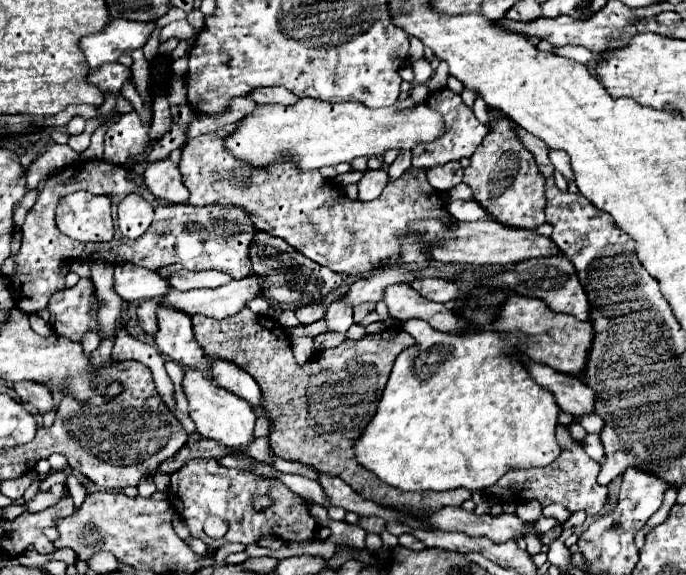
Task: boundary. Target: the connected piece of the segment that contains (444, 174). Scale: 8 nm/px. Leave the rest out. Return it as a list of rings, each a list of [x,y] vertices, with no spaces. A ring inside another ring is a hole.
[[[449,162],[445,166],[437,166],[437,168],[429,168],[427,170],[427,178],[429,184],[441,192],[451,190],[453,186],[463,182],[463,168],[459,162]]]

